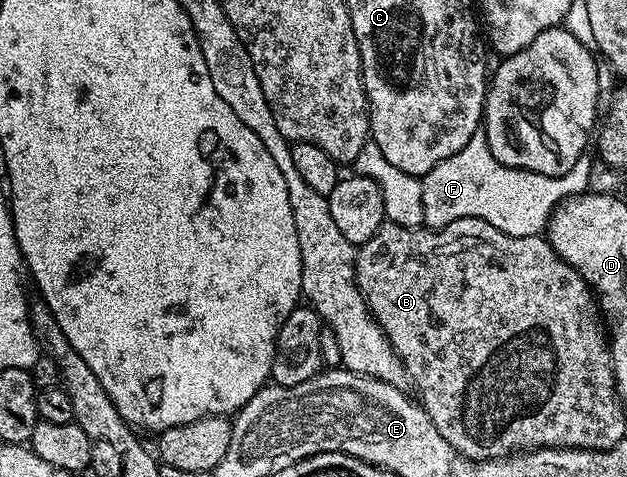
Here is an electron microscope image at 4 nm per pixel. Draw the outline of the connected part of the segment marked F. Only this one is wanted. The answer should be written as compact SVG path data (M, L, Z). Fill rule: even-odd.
M484 134L472 136L459 154L451 154L451 158L439 162L439 166L420 177L424 227L436 230L459 218L479 218L491 222L491 226L503 234L540 236L548 229L549 217L562 201L588 191L591 165L582 158L567 175L561 176L508 168L491 154Z

